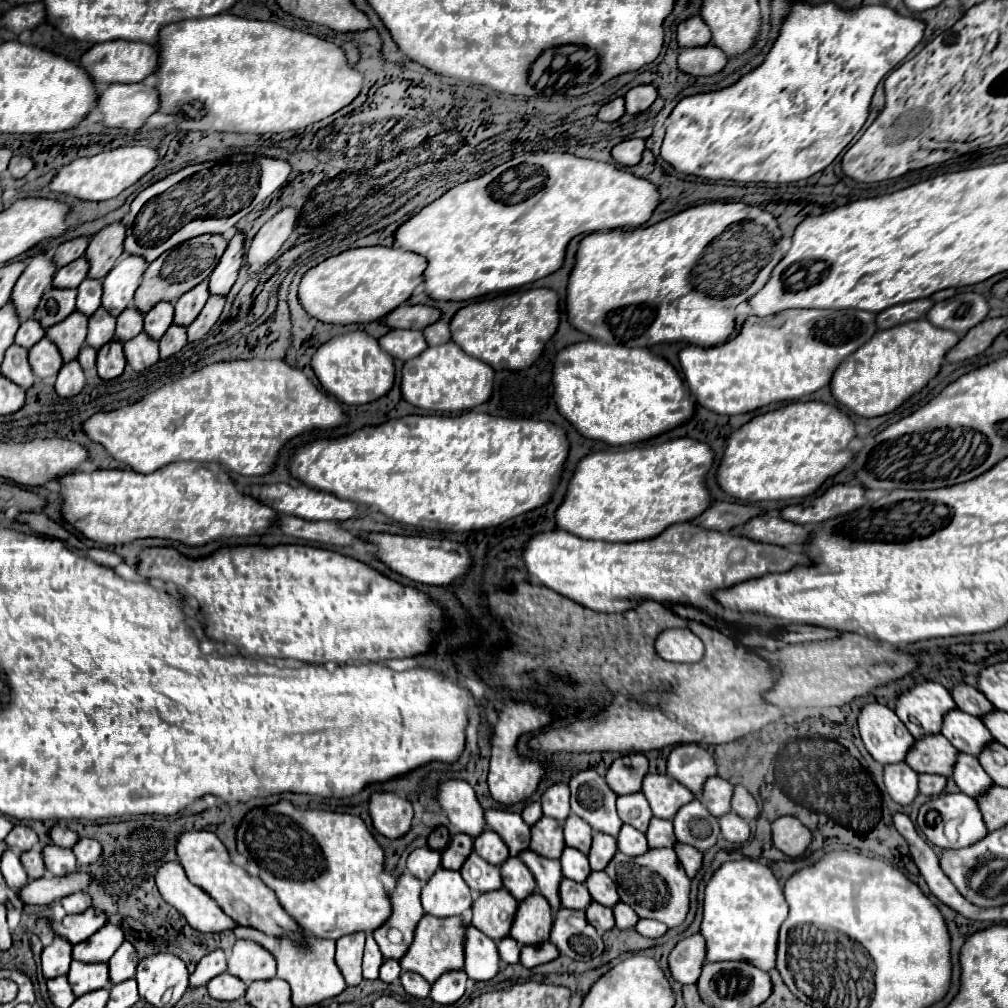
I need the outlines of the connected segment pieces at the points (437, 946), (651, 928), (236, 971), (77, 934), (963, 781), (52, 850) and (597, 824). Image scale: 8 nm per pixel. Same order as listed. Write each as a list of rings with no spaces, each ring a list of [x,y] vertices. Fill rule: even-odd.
[[[423,914],[423,918],[415,928],[411,948],[403,954],[403,960],[399,960],[401,968],[421,974],[429,984],[433,984],[447,970],[463,968],[463,918],[469,916],[435,918],[431,914]]]
[[[639,920],[635,930],[647,938],[659,938],[667,932],[667,926],[663,922],[657,922],[657,920]]]
[[[237,940],[227,962],[227,972],[245,984],[253,980],[269,980],[275,976],[277,962],[271,952],[253,940]]]
[[[87,908],[81,914],[65,916],[63,924],[53,924],[53,930],[55,934],[71,940],[71,944],[77,944],[95,934],[103,924],[107,924],[107,914],[97,912],[95,908]]]
[[[957,752],[957,760],[953,764],[953,780],[961,788],[961,792],[969,794],[971,798],[977,798],[979,794],[983,794],[983,790],[987,790],[987,786],[993,784],[975,756],[965,752]]]
[[[47,844],[43,848],[43,860],[45,860],[47,870],[51,874],[55,874],[55,876],[67,876],[67,874],[71,874],[71,872],[77,870],[75,854],[71,850],[57,848],[55,844]]]
[[[583,770],[569,782],[571,786],[571,812],[583,818],[593,830],[615,836],[621,820],[615,812],[617,794],[595,770]]]

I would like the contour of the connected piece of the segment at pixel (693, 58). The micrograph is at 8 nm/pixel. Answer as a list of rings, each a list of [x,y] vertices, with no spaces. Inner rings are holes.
[[[715,44],[683,48],[679,54],[679,70],[693,76],[715,74],[725,66],[725,62],[727,62],[725,52]]]

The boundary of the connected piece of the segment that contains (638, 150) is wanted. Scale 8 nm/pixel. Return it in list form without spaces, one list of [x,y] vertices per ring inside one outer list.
[[[631,138],[631,140],[619,142],[619,144],[611,150],[611,156],[613,156],[615,162],[619,162],[621,166],[635,166],[635,164],[641,162],[643,150],[645,150],[645,140],[643,140],[643,138]]]

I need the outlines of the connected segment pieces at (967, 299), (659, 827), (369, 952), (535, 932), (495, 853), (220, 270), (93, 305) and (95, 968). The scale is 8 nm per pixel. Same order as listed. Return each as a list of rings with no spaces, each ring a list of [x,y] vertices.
[[[959,292],[949,300],[937,302],[929,312],[927,320],[943,330],[951,330],[955,334],[965,334],[973,326],[977,326],[989,312],[987,300],[977,292]]]
[[[651,818],[645,836],[647,836],[647,842],[649,842],[651,848],[673,846],[677,842],[677,838],[673,834],[671,820],[661,820],[661,818]]]
[[[367,934],[367,944],[365,944],[365,956],[363,956],[363,978],[367,980],[377,980],[379,978],[379,968],[383,964],[383,954],[377,946],[377,942]]]
[[[533,892],[529,898],[521,900],[511,924],[511,938],[519,944],[539,944],[549,938],[553,914],[549,910],[547,898]]]
[[[483,830],[475,840],[473,840],[473,848],[475,852],[487,860],[489,864],[501,864],[509,858],[509,848],[507,844],[499,838],[499,834],[495,834],[493,830]]]
[[[239,230],[227,244],[225,254],[221,256],[217,268],[213,270],[213,274],[209,276],[209,290],[211,294],[227,294],[231,290],[231,286],[237,280],[239,268],[243,264],[243,246],[245,246],[245,234]]]
[[[87,278],[77,288],[77,310],[83,314],[93,314],[101,306],[101,294],[103,294],[103,282]]]
[[[73,960],[67,978],[73,988],[73,994],[81,996],[81,994],[109,986],[109,966],[105,962],[87,964],[87,962]]]

